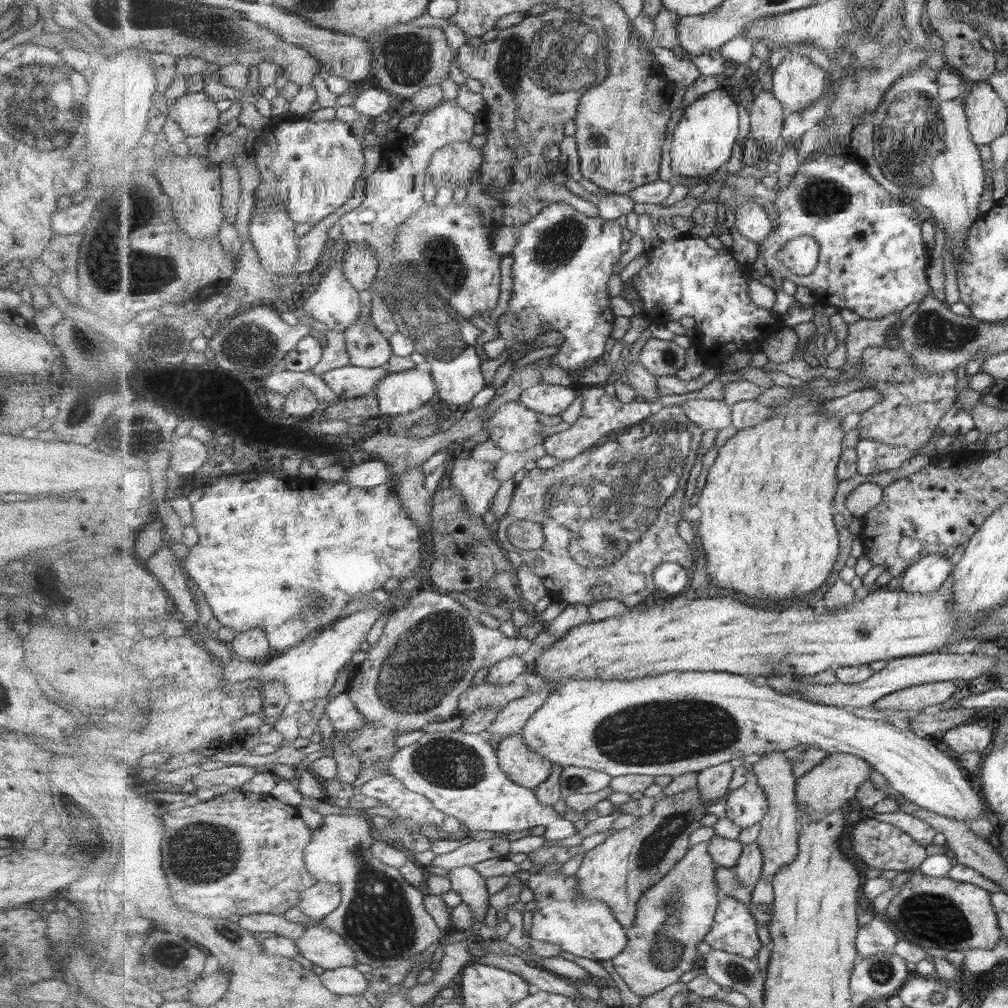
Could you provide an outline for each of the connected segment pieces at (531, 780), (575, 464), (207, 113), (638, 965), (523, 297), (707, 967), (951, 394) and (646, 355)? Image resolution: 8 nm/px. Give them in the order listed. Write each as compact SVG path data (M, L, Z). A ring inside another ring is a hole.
M522 732L505 737L499 743L497 756L501 769L517 784L527 788L536 789L553 773L554 764L531 751Z
M671 406L663 409L657 408L651 417L645 418L642 422L625 428L619 428L611 432L607 437L603 437L591 451L586 451L583 455L577 456L575 460L565 460L564 463L557 462L556 467L548 471L538 471L535 469L533 472L528 472L525 478L518 484L513 494L509 513L507 513L501 521L495 522L494 538L502 545L507 554L521 562L525 562L535 575L544 580L549 588L549 592L551 592L550 600L564 600L569 605L585 604L589 606L591 603L595 603L595 601L602 601L604 598L608 598L609 600L619 600L619 602L623 602L623 604L627 604L629 607L639 607L643 605L643 600L645 600L647 596L651 596L657 588L655 578L653 578L657 566L660 566L663 562L677 562L689 570L695 569L697 558L695 548L692 542L686 541L679 535L679 522L681 522L683 518L683 516L681 516L681 510L683 510L683 502L685 502L687 478L689 478L691 468L697 464L697 453L700 451L699 448L701 448L701 436L703 431L699 426L687 422L683 418L681 420L674 419L673 415L675 414L676 412L671 410ZM519 520L532 520L544 526L544 532L547 537L543 547L537 550L522 549L516 547L511 542L508 530L513 523ZM593 586L609 586L610 591L608 596L591 594Z
M202 91L187 93L185 96L177 98L173 108L170 108L170 118L179 124L186 136L201 135L205 136L207 140L209 139L209 133L213 135L217 130L217 126L220 126L219 116L221 116L221 112L219 112L216 102L211 99L211 96L209 98L209 95Z
M709 841L693 845L688 853L679 861L661 881L647 889L641 897L636 926L628 930L628 948L610 962L628 988L634 994L648 997L656 992L664 991L672 986L685 972L695 969L695 961L701 955L697 946L705 941L716 917L721 900L719 885L717 885L717 870L721 868L709 852Z
M554 202L545 205L536 218L523 226L516 240L517 244L510 253L513 256L512 293L507 310L497 320L498 336L507 342L522 342L527 348L540 334L551 330L559 331L565 339L557 346L557 353L551 356L551 364L566 372L589 368L606 354L607 338L613 332L616 316L609 308L609 281L617 262L620 262L625 253L621 250L625 240L623 226L617 220L586 216L567 202Z
M713 949L703 955L704 971L723 989L745 994L758 1007L764 1002L766 990L765 972L757 959L744 958L738 954Z
M897 324L888 329L888 338L895 347L895 353L885 354L879 358L865 356L865 368L858 372L859 377L865 377L869 381L866 388L881 391L883 400L861 414L857 431L863 440L877 440L885 445L905 446L910 450L919 451L934 436L941 418L957 401L959 378L955 370L925 371L923 367L915 365L911 355L906 354L905 349L901 348L899 327L900 324Z
M649 338L640 350L638 361L655 376L675 376L687 364L687 351L677 342Z

